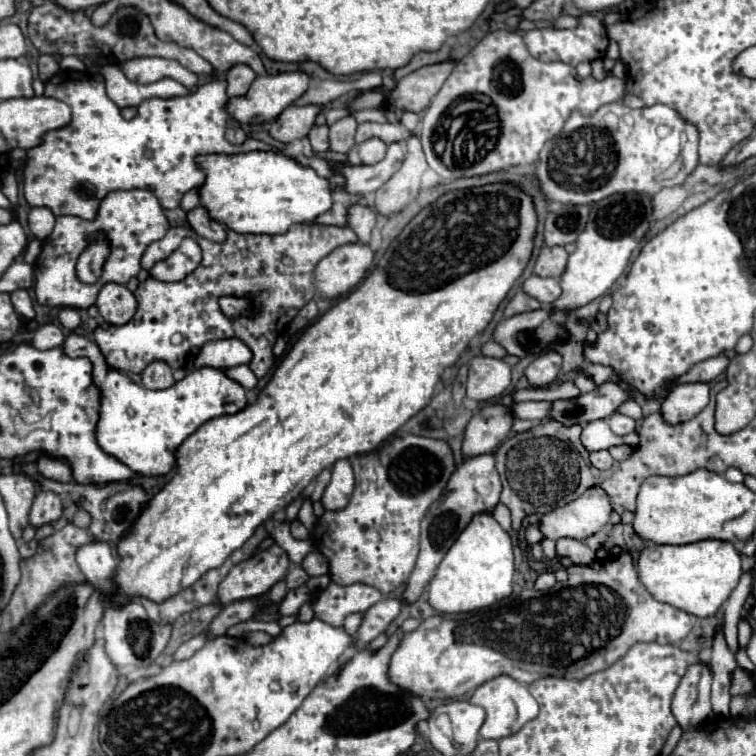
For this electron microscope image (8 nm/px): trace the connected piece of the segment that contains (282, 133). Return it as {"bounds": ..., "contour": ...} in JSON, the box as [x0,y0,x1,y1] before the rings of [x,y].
{"bounds":[269,104,323,142],"contour":[[[309,104],[309,106],[289,106],[285,108],[279,118],[271,124],[269,134],[279,142],[293,142],[297,138],[305,138],[309,130],[315,126],[317,116],[323,112],[323,106]]]}

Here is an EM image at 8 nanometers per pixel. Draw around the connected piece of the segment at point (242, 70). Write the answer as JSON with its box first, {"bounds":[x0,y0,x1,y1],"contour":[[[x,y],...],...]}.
{"bounds":[227,64,257,96],"contour":[[[235,64],[227,74],[227,94],[229,96],[239,96],[239,94],[245,94],[251,86],[251,82],[257,78],[257,74],[245,66],[245,64]]]}

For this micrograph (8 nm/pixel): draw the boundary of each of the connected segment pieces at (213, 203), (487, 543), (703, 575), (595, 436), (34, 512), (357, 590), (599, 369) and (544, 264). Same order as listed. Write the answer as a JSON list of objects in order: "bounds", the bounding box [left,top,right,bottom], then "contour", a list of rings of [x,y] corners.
[{"bounds":[197,152,333,234],"contour":[[[245,152],[245,154],[211,154],[197,158],[199,166],[207,174],[207,182],[199,188],[201,206],[205,206],[217,222],[241,232],[241,234],[285,234],[289,226],[313,222],[317,216],[325,214],[333,206],[333,184],[329,178],[321,178],[313,168],[301,166],[295,158],[283,152]]]},{"bounds":[429,512,513,614],"contour":[[[489,512],[475,514],[467,528],[459,534],[457,542],[449,548],[433,580],[429,582],[429,604],[443,614],[473,612],[491,606],[511,594],[513,572],[511,536]]]},{"bounds":[637,540,743,618],"contour":[[[703,540],[683,546],[647,546],[639,556],[637,568],[639,580],[655,600],[699,618],[713,616],[729,598],[743,574],[741,554],[731,542],[723,540]]]},{"bounds":[581,420,639,452],"contour":[[[595,420],[595,422],[589,422],[585,428],[583,428],[583,434],[581,434],[581,442],[583,446],[593,452],[593,450],[601,450],[601,448],[611,448],[611,446],[619,446],[619,444],[627,444],[627,446],[637,446],[639,444],[639,436],[637,432],[631,432],[627,436],[617,436],[607,420]]]},{"bounds":[29,490,63,528],"contour":[[[41,490],[33,500],[33,506],[29,512],[29,522],[35,528],[39,528],[43,524],[53,524],[55,520],[61,518],[61,512],[63,512],[63,502],[61,502],[59,494]]]},{"bounds":[313,582,383,626],"contour":[[[331,582],[321,590],[313,602],[315,618],[331,624],[343,626],[343,620],[353,612],[367,612],[373,604],[383,600],[383,594],[367,584],[349,584],[339,586]]]},{"bounds":[583,364,613,386],"contour":[[[589,364],[589,366],[585,366],[583,370],[585,370],[593,380],[595,380],[597,386],[603,384],[603,382],[607,382],[607,380],[613,376],[613,368],[603,366],[603,364]]]},{"bounds":[535,246,569,278],"contour":[[[543,246],[541,254],[537,258],[537,264],[535,264],[535,274],[537,276],[559,278],[567,268],[567,258],[569,258],[569,254],[565,252],[565,248],[561,248],[561,246],[553,246],[553,248]]]}]

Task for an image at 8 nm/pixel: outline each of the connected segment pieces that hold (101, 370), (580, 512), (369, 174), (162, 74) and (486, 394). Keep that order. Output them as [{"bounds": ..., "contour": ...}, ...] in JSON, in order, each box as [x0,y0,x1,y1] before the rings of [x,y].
[{"bounds":[63,332,247,476],"contour":[[[71,332],[63,342],[67,356],[87,356],[95,368],[95,382],[101,390],[101,418],[97,424],[99,446],[143,476],[165,476],[175,466],[175,452],[201,424],[223,414],[237,414],[247,406],[245,388],[223,370],[203,366],[165,390],[147,390],[119,370],[111,370],[86,336]]]},{"bounds":[531,486,613,560],"contour":[[[599,486],[589,488],[577,500],[573,500],[573,502],[561,506],[561,508],[555,508],[551,514],[541,516],[539,530],[545,534],[545,540],[533,546],[531,556],[535,560],[551,560],[551,558],[555,558],[555,542],[559,538],[567,536],[567,538],[575,538],[575,540],[585,540],[585,538],[593,536],[601,526],[605,526],[609,522],[611,512],[613,512],[613,508],[611,508],[611,502],[609,502],[609,496],[605,494],[605,490],[599,488]]]},{"bounds":[339,142,407,196],"contour":[[[393,142],[389,146],[383,162],[379,162],[375,166],[345,166],[345,164],[339,164],[343,168],[345,178],[347,178],[347,186],[343,190],[351,196],[373,194],[375,190],[379,190],[379,186],[383,186],[395,174],[395,170],[399,170],[399,166],[403,164],[405,152],[407,150],[405,150],[403,142]]]},{"bounds":[121,58,199,90],"contour":[[[133,58],[121,64],[121,70],[131,82],[139,82],[139,84],[153,84],[163,78],[173,78],[185,88],[195,90],[199,82],[197,74],[191,74],[179,62],[167,58]]]},{"bounds":[467,356,511,400],"contour":[[[475,356],[469,368],[467,398],[491,400],[501,396],[511,384],[511,366],[499,358]]]}]

